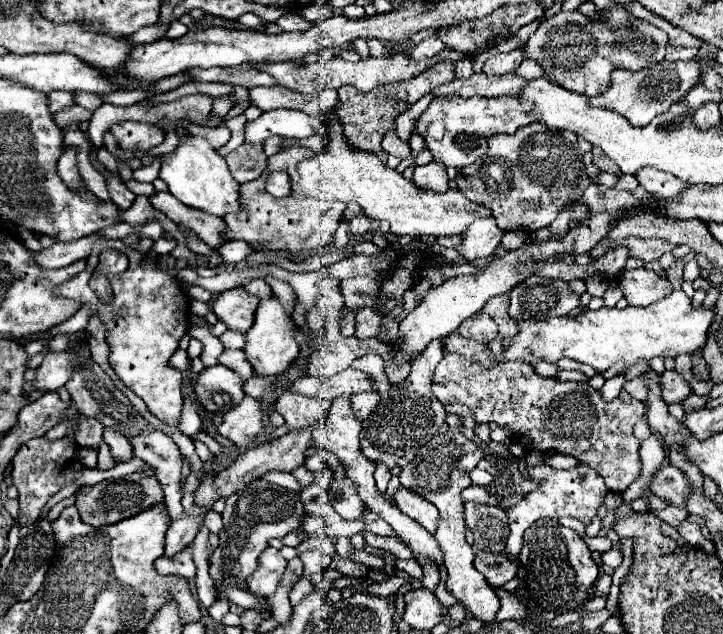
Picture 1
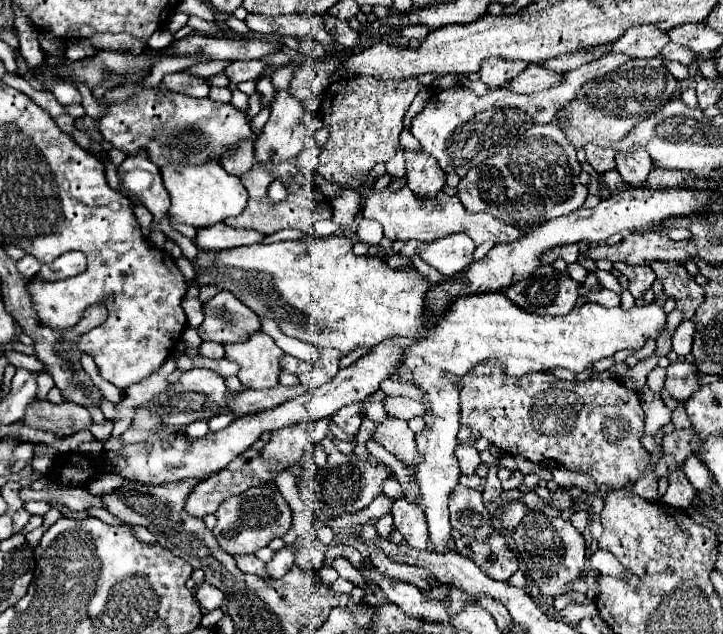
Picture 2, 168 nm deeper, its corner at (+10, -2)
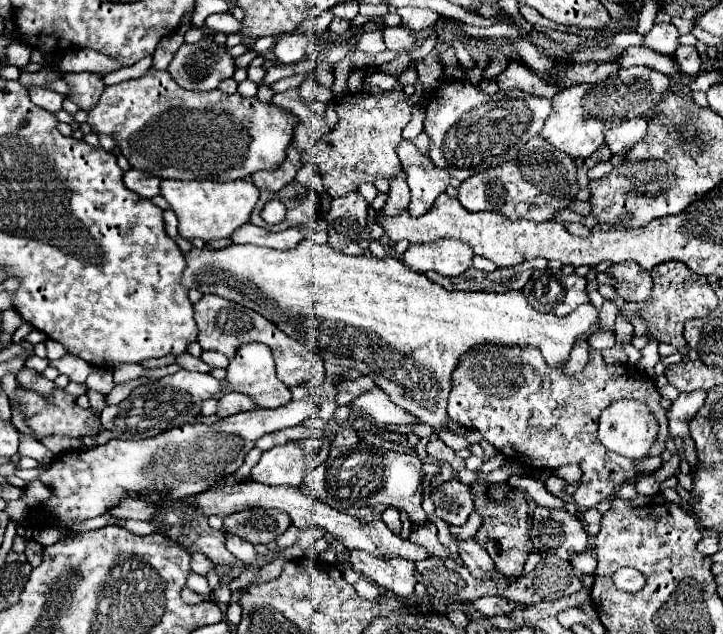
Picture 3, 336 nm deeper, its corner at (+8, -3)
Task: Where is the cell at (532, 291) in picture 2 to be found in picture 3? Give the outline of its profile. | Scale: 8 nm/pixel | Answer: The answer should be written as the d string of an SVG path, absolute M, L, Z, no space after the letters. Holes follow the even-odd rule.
M536 271L530 277L530 283L522 289L526 301L540 313L568 315L578 305L588 303L584 295L584 279L574 275L564 275L562 271Z

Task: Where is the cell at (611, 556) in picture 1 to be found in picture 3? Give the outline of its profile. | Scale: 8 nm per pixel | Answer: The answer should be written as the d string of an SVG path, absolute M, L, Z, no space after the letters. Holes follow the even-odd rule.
M620 567L612 579L614 585L623 591L640 591L646 584L644 575L632 567Z

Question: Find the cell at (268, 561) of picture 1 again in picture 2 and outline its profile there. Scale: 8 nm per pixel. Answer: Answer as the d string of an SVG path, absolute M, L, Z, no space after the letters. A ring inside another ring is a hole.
M236 554L236 564L240 566L242 572L250 572L250 574L258 574L258 576L266 576L264 572L264 562L258 560L254 554Z

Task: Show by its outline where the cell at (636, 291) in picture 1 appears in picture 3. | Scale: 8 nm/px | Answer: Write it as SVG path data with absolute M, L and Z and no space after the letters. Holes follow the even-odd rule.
M630 261L616 263L610 267L610 273L612 273L612 277L616 277L618 295L624 301L644 303L650 297L650 291L652 291L650 273L644 271L642 267L638 267L636 263L630 263Z

